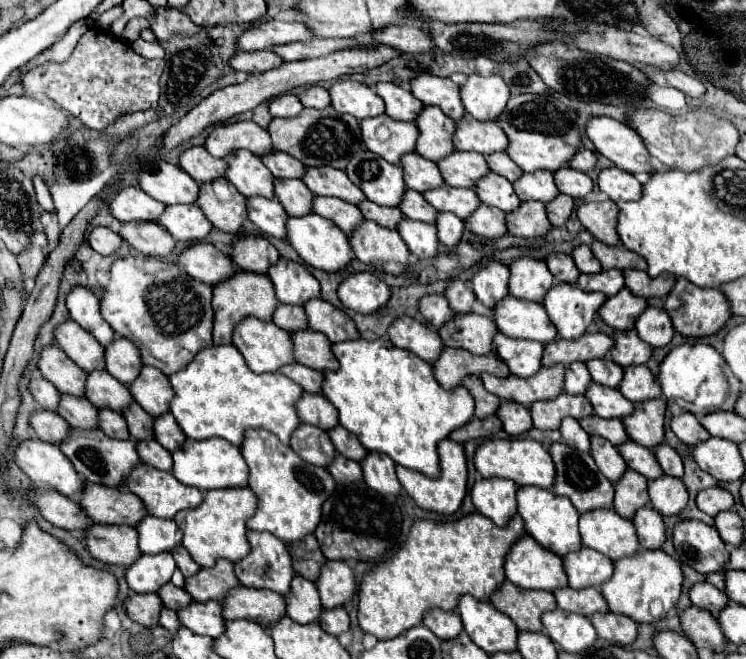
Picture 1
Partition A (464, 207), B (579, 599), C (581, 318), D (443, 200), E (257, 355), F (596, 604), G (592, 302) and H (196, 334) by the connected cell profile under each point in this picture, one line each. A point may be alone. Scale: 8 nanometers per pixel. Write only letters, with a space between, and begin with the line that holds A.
A D
B F
C G
E
H

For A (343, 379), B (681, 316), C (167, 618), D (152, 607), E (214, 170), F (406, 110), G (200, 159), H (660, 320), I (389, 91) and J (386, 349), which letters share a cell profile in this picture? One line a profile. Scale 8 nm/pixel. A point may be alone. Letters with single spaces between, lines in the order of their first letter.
A J
B
C
D
E G
F I
H

